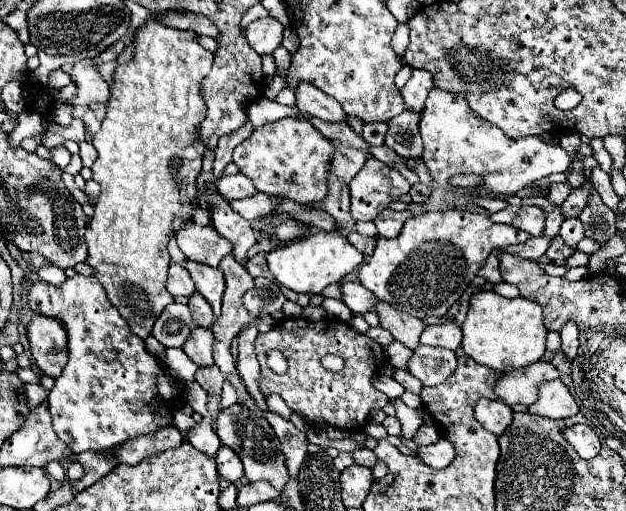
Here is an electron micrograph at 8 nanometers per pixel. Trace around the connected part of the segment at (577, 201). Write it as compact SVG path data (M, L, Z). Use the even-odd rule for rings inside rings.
M584 183L584 185L580 185L580 187L576 187L576 189L572 189L572 193L566 197L566 201L560 205L560 209L562 209L562 213L564 213L564 217L568 219L568 217L578 217L580 213L582 213L582 209L586 207L586 201L588 201L588 195L590 193L596 193L596 187L594 187L594 183Z

